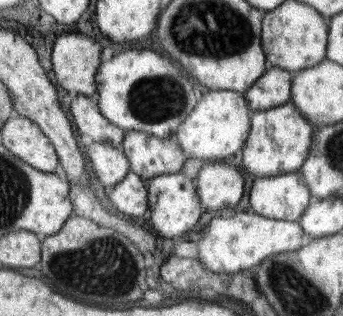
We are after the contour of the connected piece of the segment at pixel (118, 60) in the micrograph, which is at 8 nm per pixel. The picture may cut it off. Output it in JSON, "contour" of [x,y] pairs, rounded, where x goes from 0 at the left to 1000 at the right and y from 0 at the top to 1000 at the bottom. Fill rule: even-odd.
{"contour":[[[382,155],[324,180],[286,218],[283,253],[289,345],[367,418],[402,411],[475,440],[507,437],[574,313],[557,256],[487,174],[458,174],[434,155]]]}

